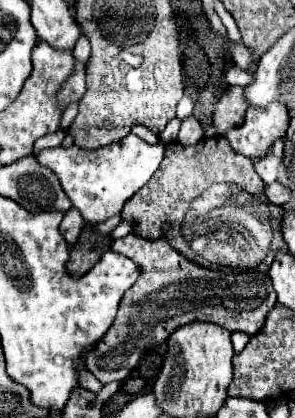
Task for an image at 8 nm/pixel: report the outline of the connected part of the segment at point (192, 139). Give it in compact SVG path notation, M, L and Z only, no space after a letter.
M187 117L181 123L177 141L183 143L183 145L191 145L191 143L197 143L199 139L203 139L203 127L201 127L201 123L195 117Z

